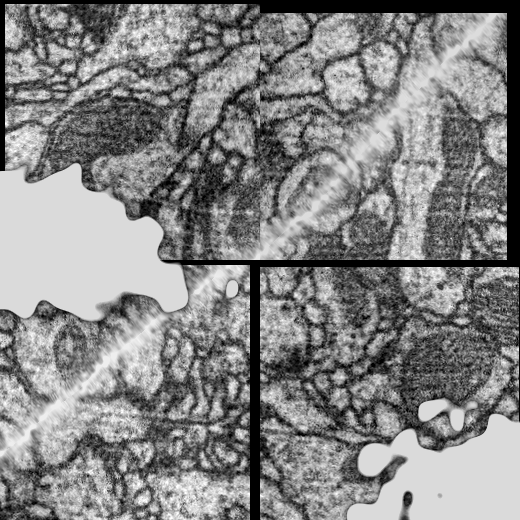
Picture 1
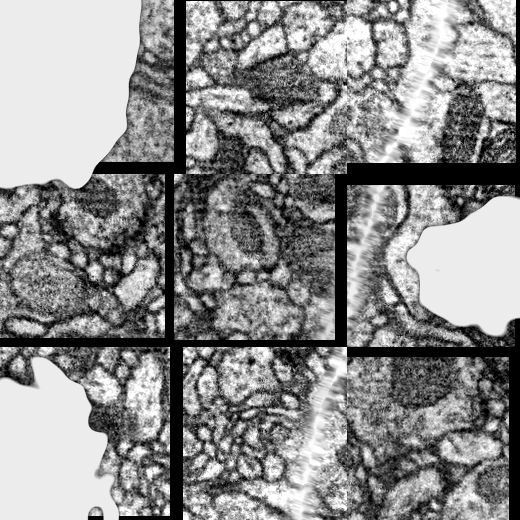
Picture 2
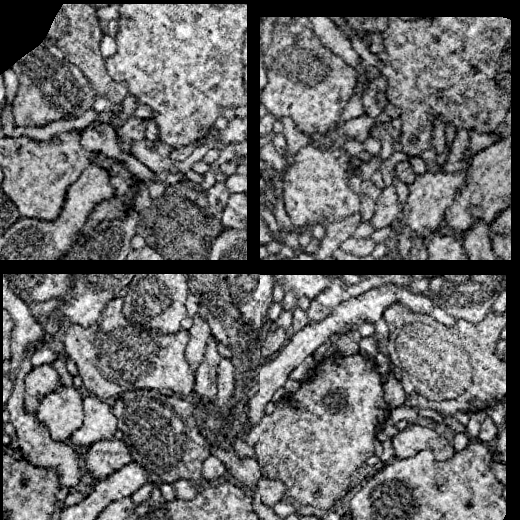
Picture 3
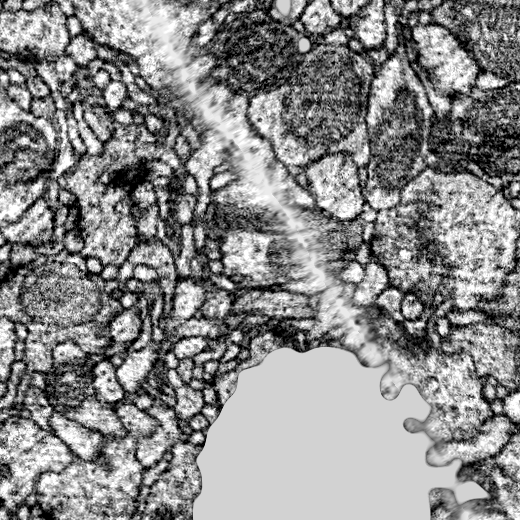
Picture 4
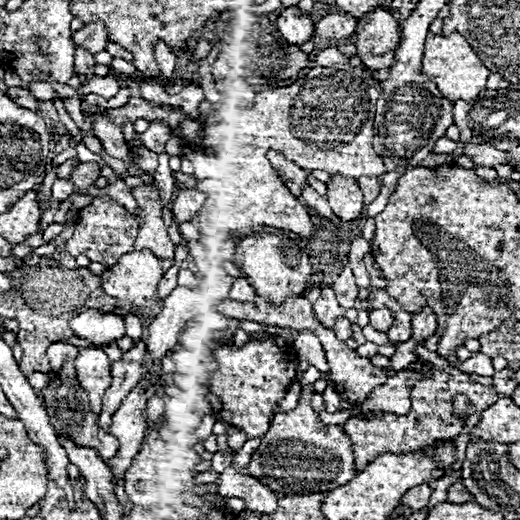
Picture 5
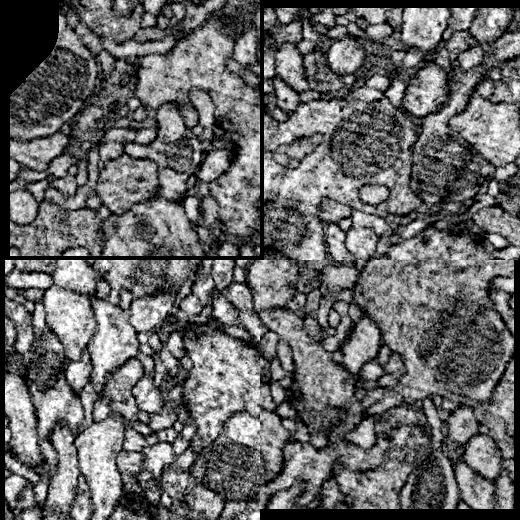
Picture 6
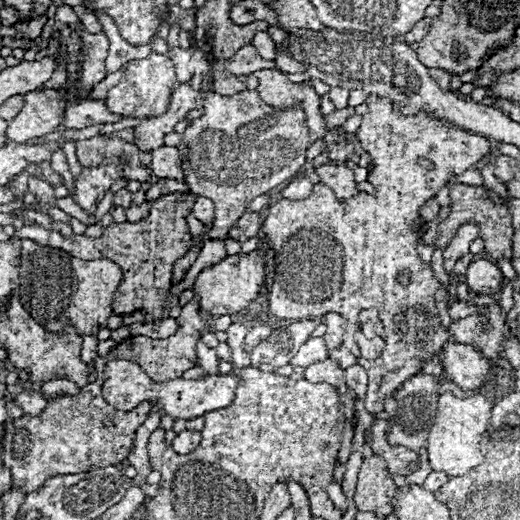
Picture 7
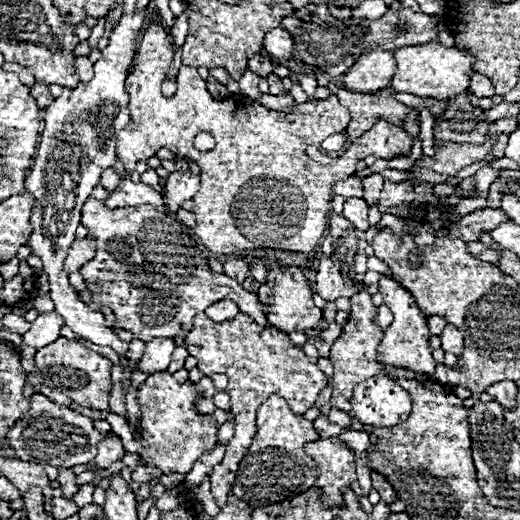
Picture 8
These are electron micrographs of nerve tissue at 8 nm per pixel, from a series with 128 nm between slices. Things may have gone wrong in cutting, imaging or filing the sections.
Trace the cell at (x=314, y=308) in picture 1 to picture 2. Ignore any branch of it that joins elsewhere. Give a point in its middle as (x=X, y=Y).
(x=320, y=304)

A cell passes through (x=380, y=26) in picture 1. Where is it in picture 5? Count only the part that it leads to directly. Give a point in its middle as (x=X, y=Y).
(x=335, y=26)

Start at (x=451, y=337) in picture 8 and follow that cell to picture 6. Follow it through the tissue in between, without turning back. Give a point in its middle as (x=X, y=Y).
(x=395, y=367)

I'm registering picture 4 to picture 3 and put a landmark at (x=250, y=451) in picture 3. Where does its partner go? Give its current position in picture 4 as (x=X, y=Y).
(x=177, y=110)

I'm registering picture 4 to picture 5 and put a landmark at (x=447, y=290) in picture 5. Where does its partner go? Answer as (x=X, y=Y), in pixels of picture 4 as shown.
(x=433, y=288)

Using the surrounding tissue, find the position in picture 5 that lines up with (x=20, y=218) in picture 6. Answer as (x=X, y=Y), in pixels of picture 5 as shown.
(x=8, y=292)

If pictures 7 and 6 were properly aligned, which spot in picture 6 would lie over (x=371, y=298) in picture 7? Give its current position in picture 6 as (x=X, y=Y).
(x=330, y=171)

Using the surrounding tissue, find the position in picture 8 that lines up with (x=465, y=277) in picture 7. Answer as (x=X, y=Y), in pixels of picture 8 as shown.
(x=284, y=64)

